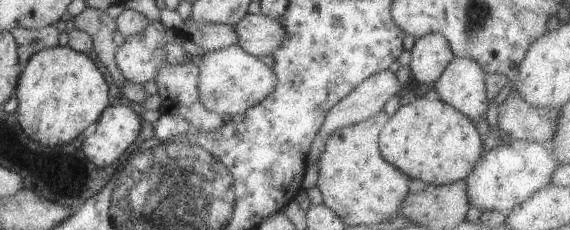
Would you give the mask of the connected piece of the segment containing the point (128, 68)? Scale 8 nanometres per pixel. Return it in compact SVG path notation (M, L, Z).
M152 21L144 32L125 39L126 42L116 52L116 63L126 81L134 84L144 85L154 80L156 72L168 64L188 64L192 60L192 56L183 49L187 36L178 29L168 29L160 22Z

